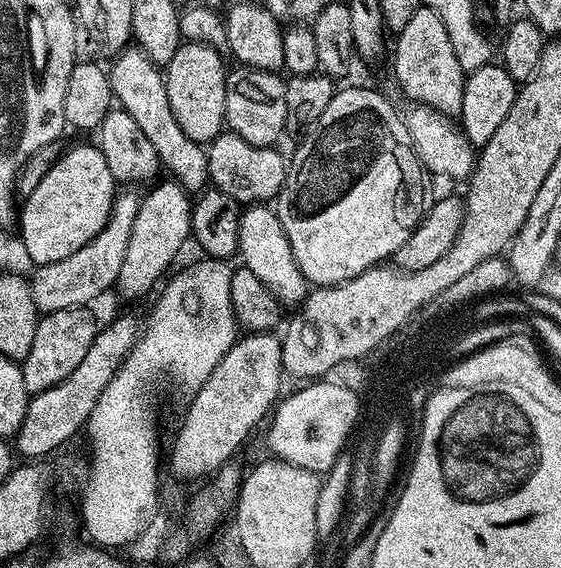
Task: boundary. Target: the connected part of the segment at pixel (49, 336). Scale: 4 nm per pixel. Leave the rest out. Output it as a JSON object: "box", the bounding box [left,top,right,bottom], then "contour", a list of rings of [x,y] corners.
{"box":[21,306,99,393],"contour":[[[88,306],[59,309],[50,315],[42,314],[37,321],[35,341],[31,345],[31,353],[27,353],[21,364],[23,385],[27,385],[30,393],[46,391],[59,381],[71,377],[75,369],[79,369],[79,361],[87,357],[87,349],[91,349],[93,338],[97,336],[99,323],[93,320]]]}

